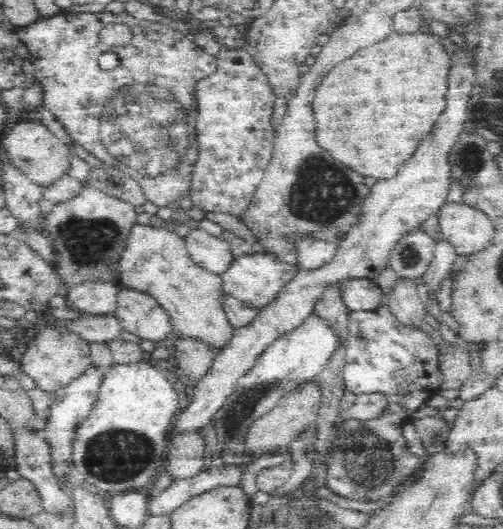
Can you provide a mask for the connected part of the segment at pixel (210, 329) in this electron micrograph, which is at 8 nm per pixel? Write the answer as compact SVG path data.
M135 223L122 254L113 260L113 272L119 285L150 294L171 315L177 337L204 340L214 348L222 348L234 332L221 309L219 292L221 277L193 262L175 231L163 227Z

